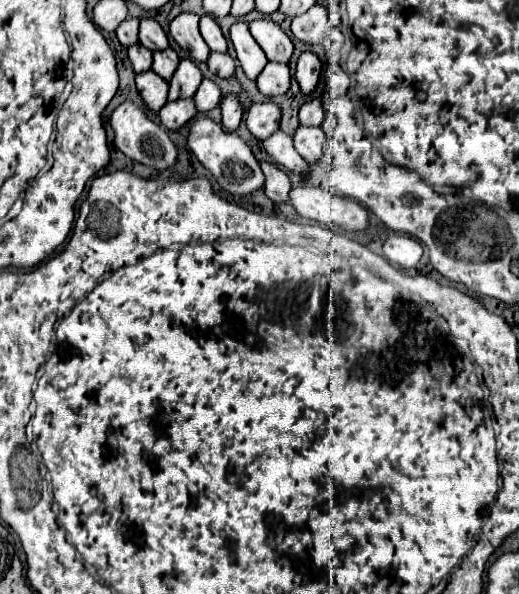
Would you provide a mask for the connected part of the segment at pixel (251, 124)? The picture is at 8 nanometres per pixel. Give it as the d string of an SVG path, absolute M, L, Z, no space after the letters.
M263 102L263 104L253 104L247 112L247 130L257 138L257 140L267 140L273 132L279 130L279 120L281 120L281 110L273 102Z

